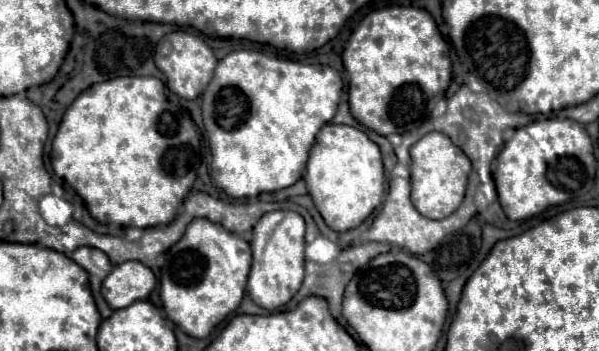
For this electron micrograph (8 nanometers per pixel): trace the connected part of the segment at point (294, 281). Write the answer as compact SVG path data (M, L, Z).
M274 210L264 214L254 226L252 268L248 274L248 296L262 308L284 306L298 290L304 278L304 218L292 210Z

